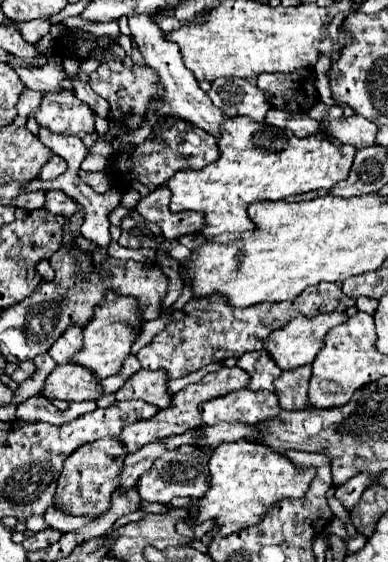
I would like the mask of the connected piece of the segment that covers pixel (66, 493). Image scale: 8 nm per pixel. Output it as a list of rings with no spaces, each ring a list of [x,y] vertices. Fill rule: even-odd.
[[[100,438],[76,448],[76,452],[64,460],[64,470],[58,478],[58,488],[54,494],[54,508],[70,516],[102,514],[110,504],[112,492],[116,490],[116,476],[120,476],[120,470],[124,468],[126,454],[128,448],[124,442],[120,442],[120,438]]]

